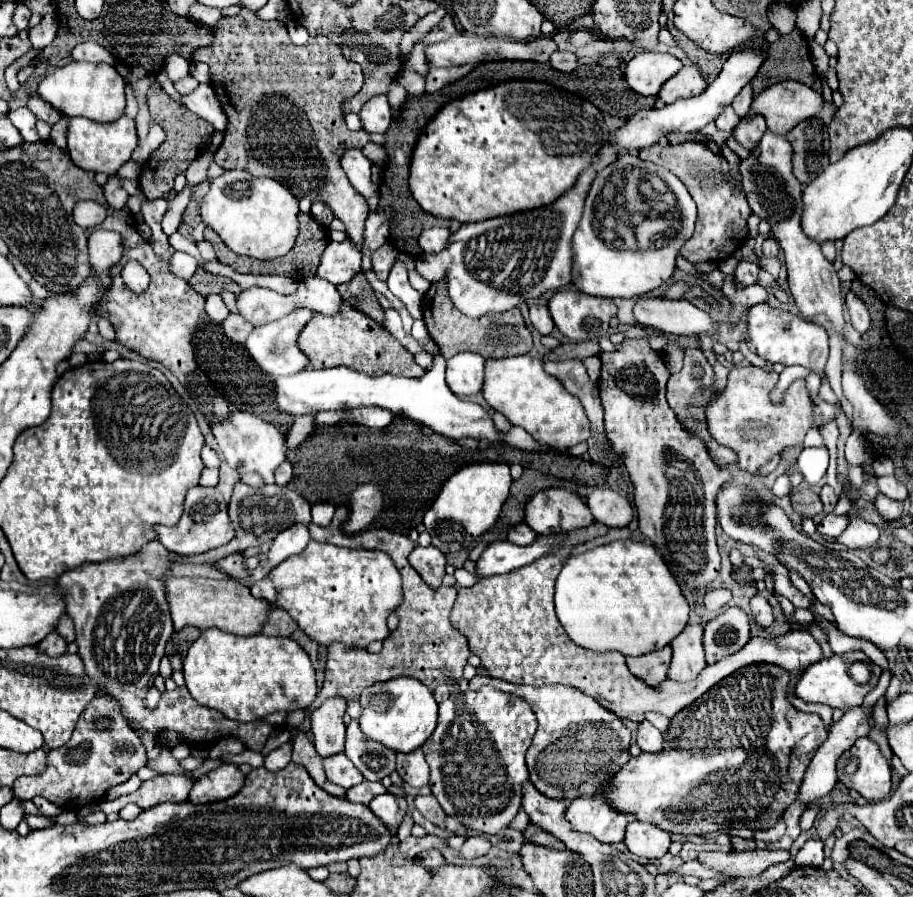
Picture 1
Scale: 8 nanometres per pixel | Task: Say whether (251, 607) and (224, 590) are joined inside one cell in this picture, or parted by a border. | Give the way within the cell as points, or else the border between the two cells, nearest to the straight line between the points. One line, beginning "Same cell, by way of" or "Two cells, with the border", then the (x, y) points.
Same cell, by way of (236, 601)

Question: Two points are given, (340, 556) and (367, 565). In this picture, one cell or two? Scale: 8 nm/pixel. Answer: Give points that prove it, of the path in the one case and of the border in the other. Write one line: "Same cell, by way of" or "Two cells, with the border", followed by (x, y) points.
Same cell, by way of (353, 558)

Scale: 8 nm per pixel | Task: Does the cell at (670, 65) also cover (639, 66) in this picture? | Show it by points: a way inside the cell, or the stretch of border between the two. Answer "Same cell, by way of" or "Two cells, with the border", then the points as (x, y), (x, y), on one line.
Same cell, by way of (654, 68)

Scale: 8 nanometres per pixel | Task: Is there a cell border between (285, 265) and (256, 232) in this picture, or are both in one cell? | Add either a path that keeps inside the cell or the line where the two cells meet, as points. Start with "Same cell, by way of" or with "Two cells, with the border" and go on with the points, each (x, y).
Two cells, with the border (239, 255), (261, 260), (277, 259), (287, 255), (292, 250), (297, 237)

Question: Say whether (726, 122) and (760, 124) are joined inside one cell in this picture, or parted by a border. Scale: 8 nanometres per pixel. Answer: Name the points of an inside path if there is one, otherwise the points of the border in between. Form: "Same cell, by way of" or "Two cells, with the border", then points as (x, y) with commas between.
Two cells, with the border (733, 134), (733, 130), (736, 128), (736, 125), (739, 124), (741, 120)

